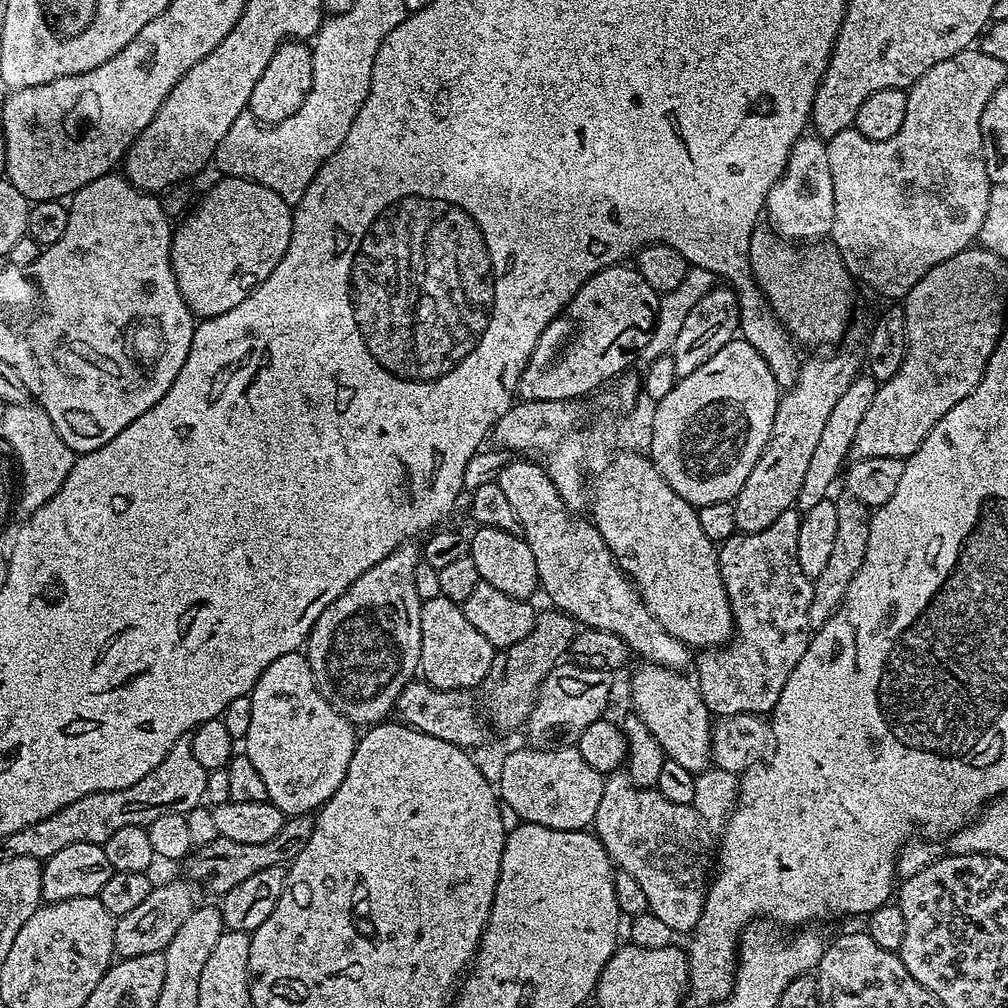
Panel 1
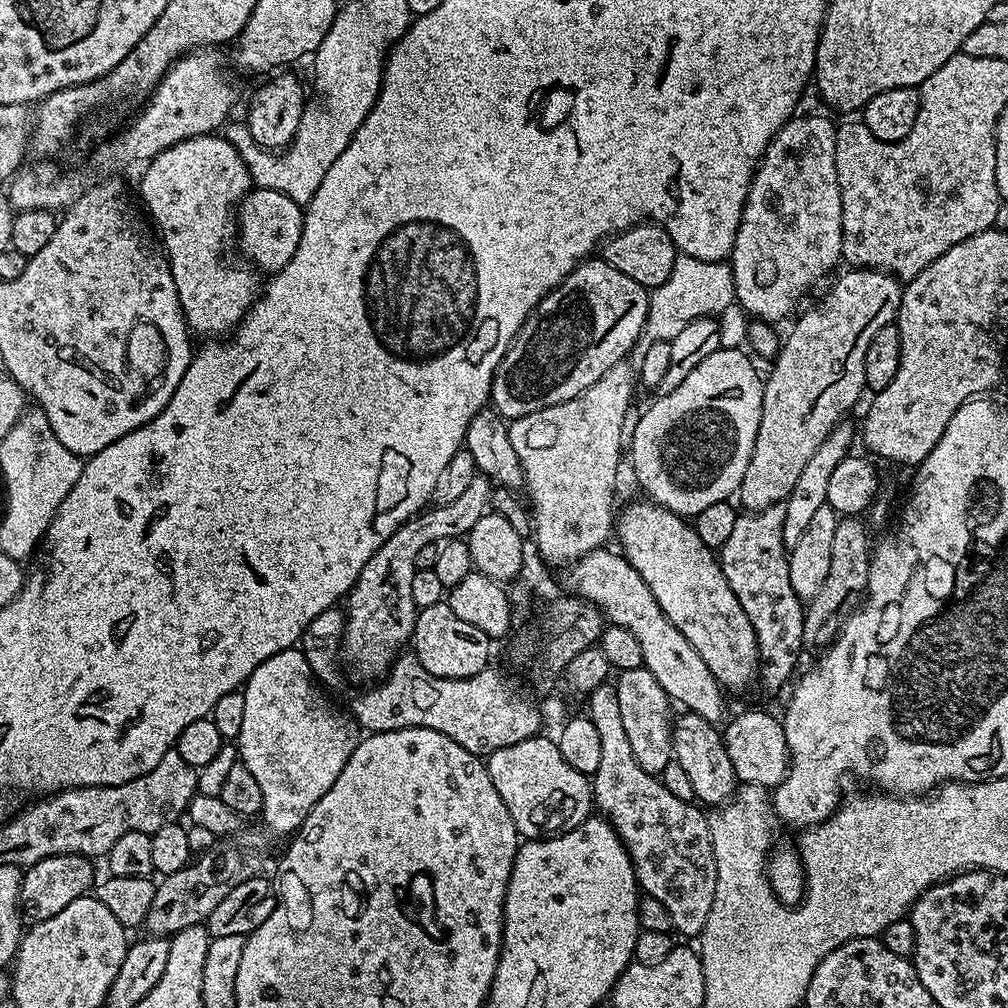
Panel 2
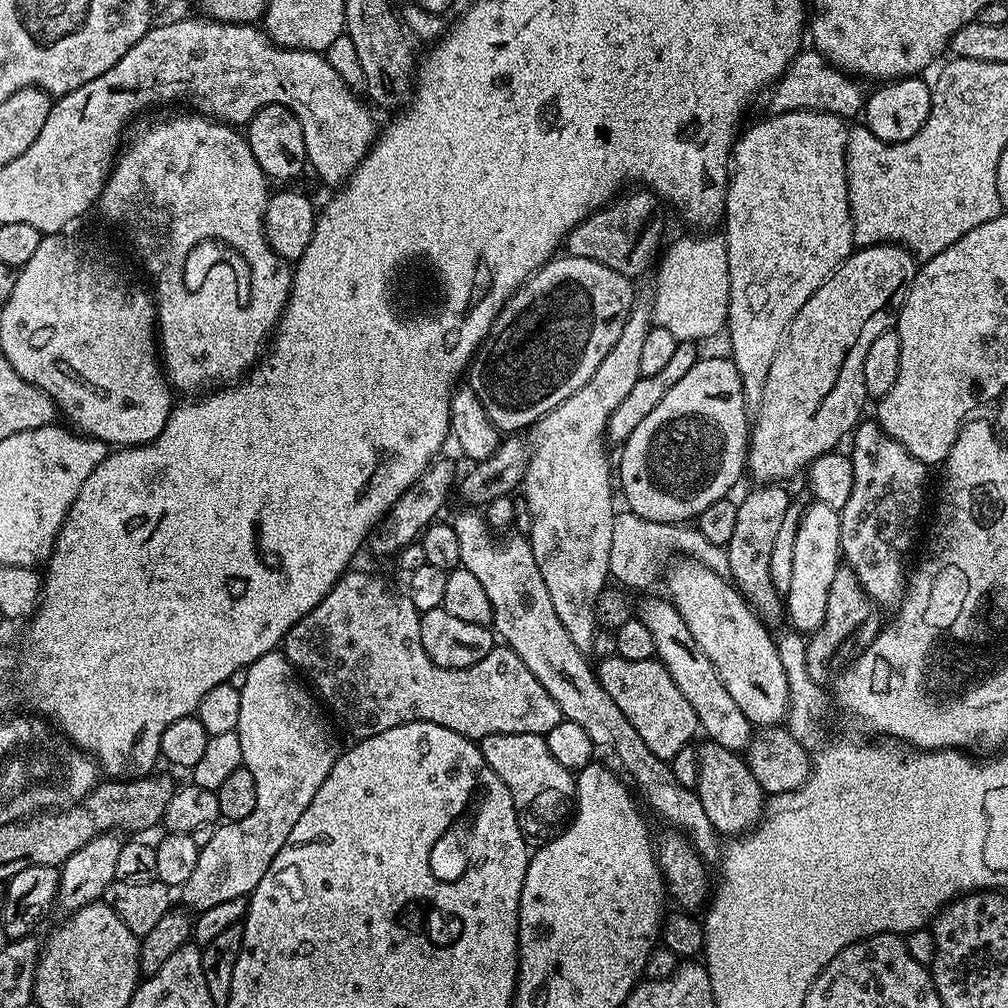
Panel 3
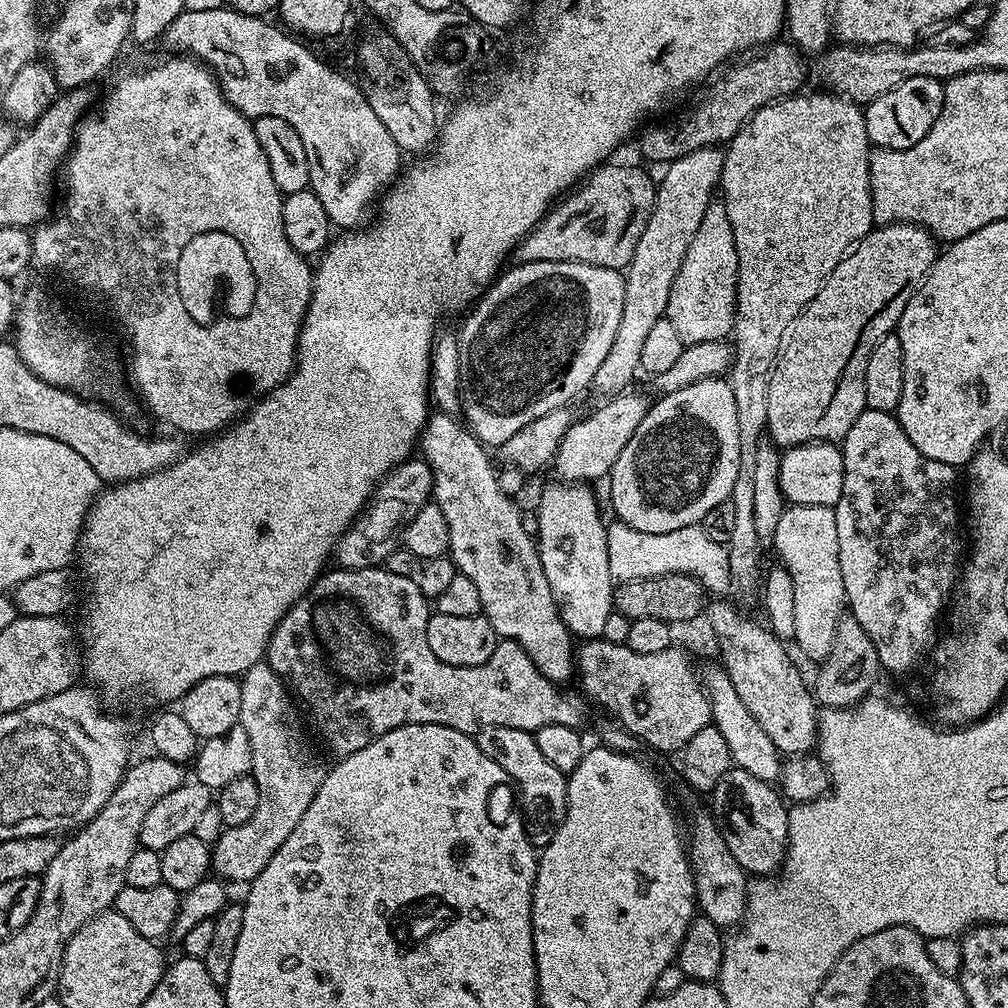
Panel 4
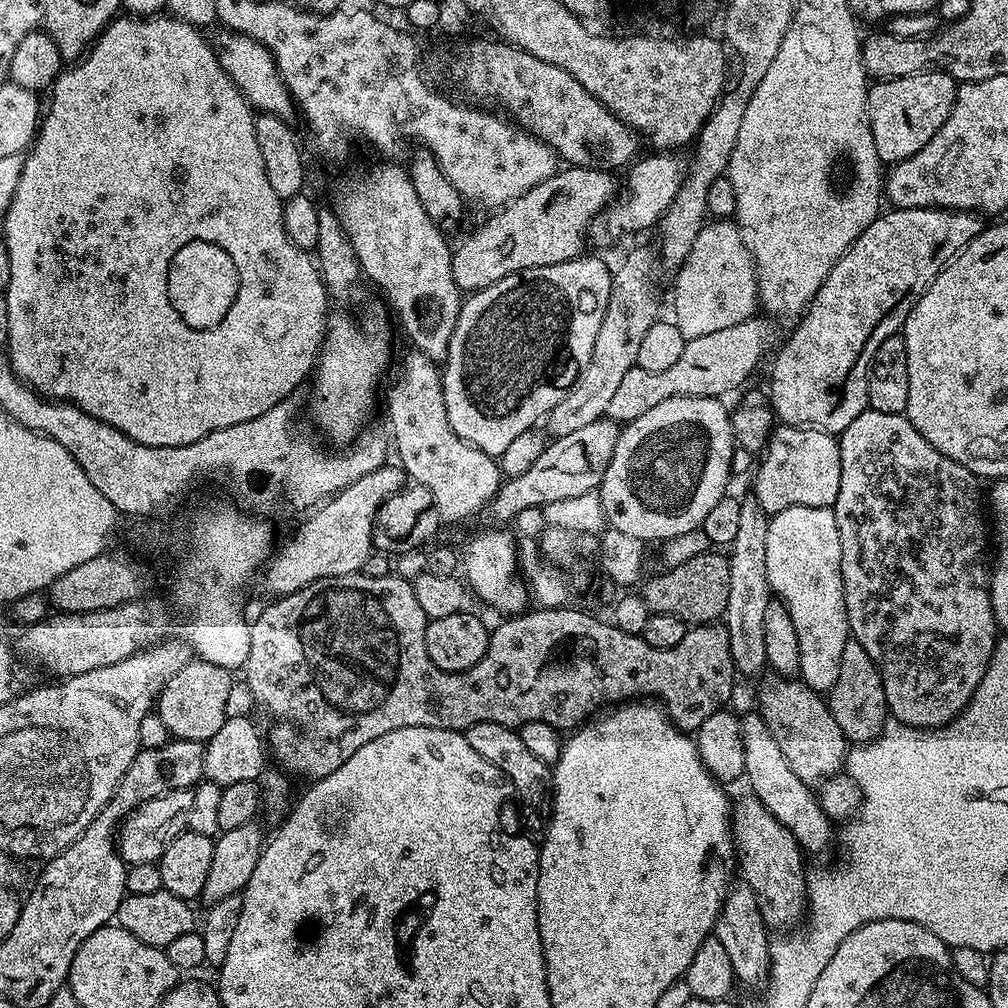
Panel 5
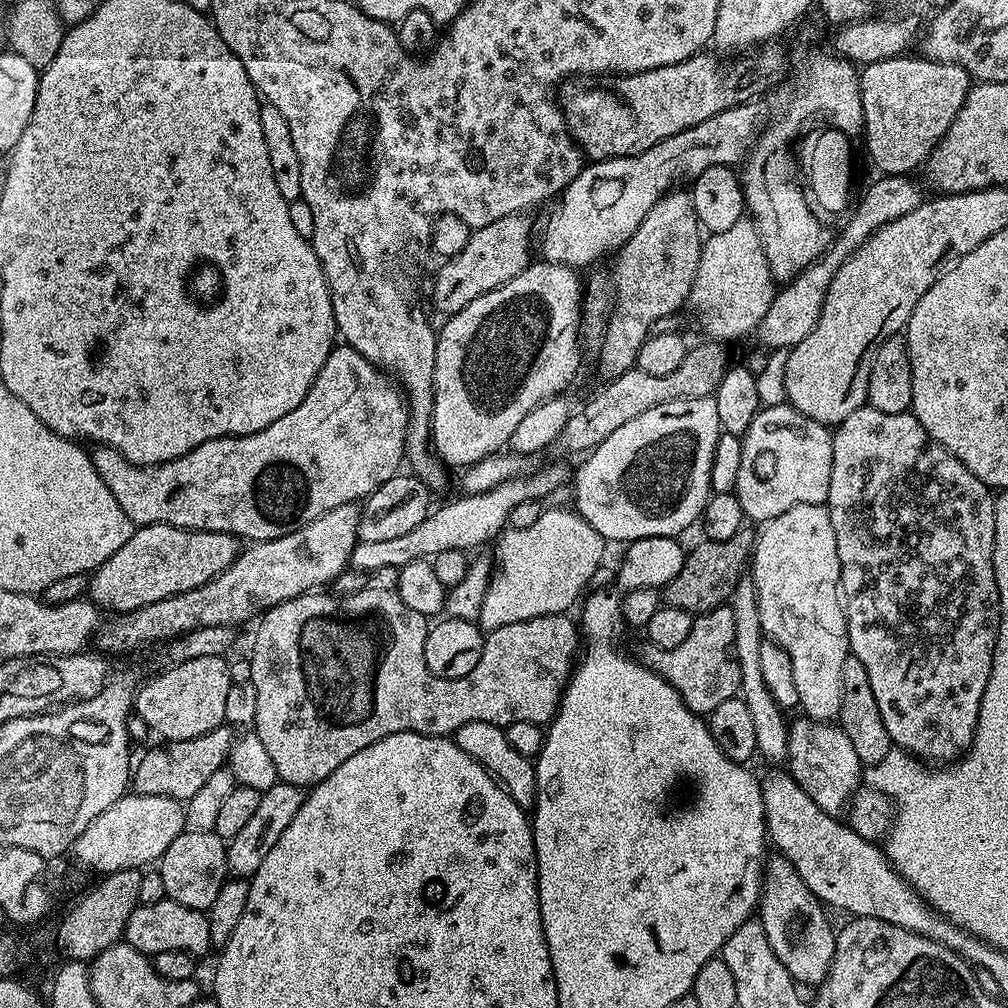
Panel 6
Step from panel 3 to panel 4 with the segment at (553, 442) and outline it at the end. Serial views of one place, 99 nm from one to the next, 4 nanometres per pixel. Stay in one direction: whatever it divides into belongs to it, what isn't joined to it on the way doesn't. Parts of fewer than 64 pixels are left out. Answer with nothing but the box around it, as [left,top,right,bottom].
[535,146,724,638]

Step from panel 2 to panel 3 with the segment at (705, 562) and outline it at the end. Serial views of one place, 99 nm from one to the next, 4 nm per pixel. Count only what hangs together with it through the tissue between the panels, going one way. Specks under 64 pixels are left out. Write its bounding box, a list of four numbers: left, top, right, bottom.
[667,558,790,726]

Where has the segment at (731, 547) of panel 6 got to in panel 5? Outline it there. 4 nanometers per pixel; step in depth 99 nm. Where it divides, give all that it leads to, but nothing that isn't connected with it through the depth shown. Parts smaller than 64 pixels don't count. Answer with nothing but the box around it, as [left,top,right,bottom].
[638,550,730,626]

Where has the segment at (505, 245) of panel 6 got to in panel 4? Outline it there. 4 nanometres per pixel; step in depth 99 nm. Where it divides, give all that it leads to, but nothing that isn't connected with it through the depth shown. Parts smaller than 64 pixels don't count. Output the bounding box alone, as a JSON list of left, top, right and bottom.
[514,162,656,270]

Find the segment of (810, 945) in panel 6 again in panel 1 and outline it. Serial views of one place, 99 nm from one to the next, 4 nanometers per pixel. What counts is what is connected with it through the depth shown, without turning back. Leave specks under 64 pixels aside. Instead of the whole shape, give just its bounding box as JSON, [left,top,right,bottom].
[631,662,713,774]

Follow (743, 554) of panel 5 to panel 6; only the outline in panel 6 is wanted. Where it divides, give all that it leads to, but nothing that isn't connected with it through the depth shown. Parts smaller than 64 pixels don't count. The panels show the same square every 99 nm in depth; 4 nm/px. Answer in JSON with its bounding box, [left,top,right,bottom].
[730,578,788,760]

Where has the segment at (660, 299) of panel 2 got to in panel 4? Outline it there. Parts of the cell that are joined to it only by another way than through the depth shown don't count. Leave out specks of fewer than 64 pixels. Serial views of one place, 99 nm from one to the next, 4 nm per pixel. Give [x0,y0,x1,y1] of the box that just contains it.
[666,202,738,345]

